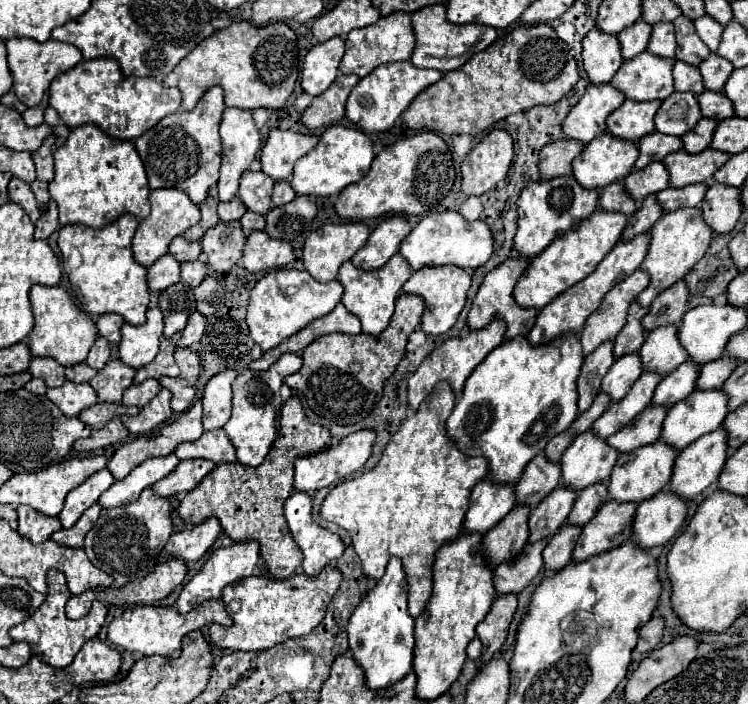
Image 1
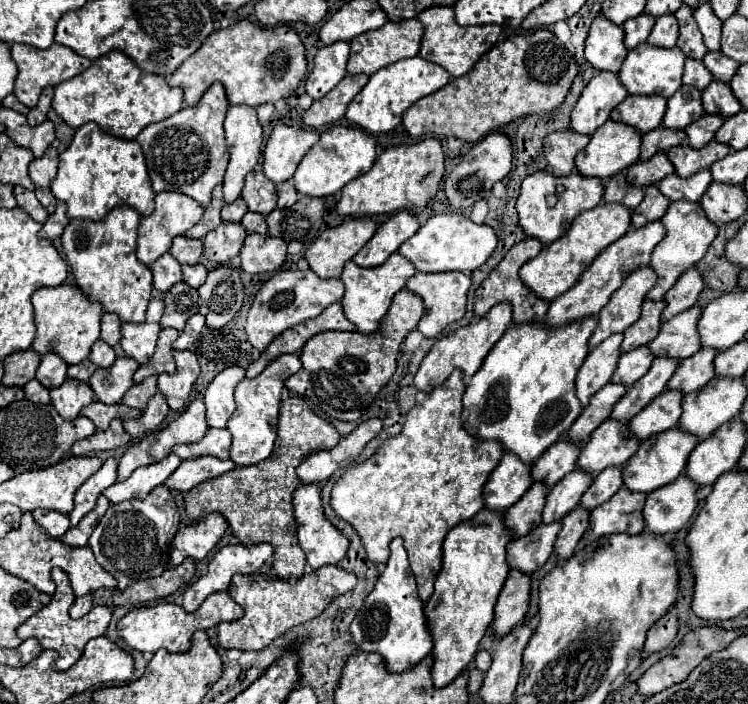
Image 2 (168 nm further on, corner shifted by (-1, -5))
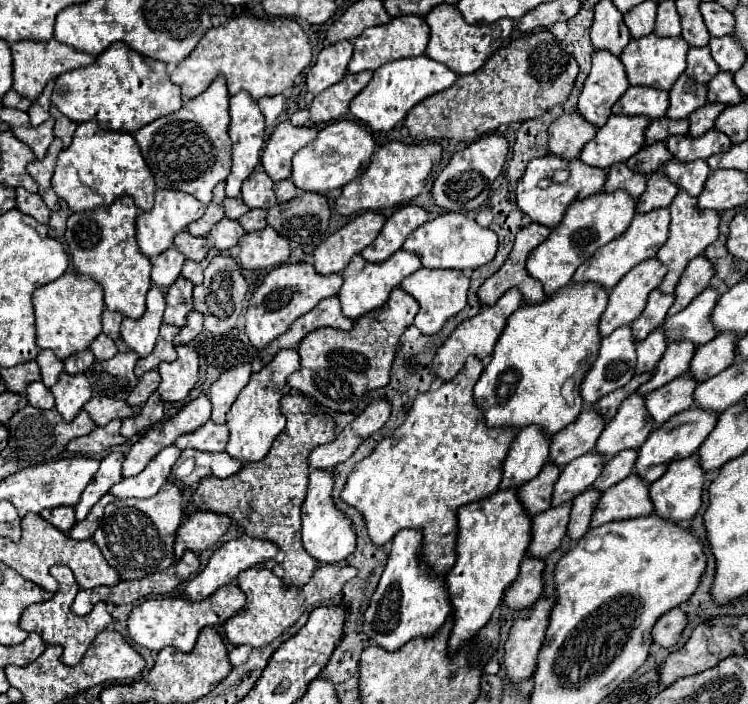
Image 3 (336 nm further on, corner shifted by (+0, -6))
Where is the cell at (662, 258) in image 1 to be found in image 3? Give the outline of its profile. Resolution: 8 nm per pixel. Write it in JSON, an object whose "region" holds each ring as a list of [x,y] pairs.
{"region":[[[678,190],[676,198],[672,200],[672,204],[668,206],[670,208],[670,214],[672,214],[672,222],[670,222],[670,236],[666,240],[666,244],[658,250],[656,258],[668,268],[668,274],[666,278],[662,280],[660,284],[660,290],[664,294],[672,294],[684,268],[688,266],[688,262],[692,258],[696,258],[698,254],[702,254],[708,244],[716,242],[716,236],[718,236],[718,224],[720,224],[720,214],[716,210],[702,210],[696,202],[696,198],[688,196],[688,192],[684,190]]]}

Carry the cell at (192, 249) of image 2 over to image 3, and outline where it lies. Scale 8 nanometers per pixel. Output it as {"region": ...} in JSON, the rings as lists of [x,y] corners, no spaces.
{"region":[[[180,232],[176,238],[174,238],[174,246],[190,260],[194,262],[202,262],[206,252],[208,252],[208,242],[206,238],[196,238],[192,236],[190,232]]]}

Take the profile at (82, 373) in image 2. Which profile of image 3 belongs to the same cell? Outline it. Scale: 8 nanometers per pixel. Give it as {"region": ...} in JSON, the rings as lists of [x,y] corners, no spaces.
{"region":[[[84,350],[84,352],[78,352],[78,354],[72,354],[64,360],[64,370],[68,374],[78,374],[78,372],[84,372],[90,364],[94,362],[94,356],[90,350]]]}

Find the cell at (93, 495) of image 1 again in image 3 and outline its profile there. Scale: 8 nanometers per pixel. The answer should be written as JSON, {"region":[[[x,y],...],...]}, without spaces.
{"region":[[[114,450],[114,452],[110,452],[108,456],[102,458],[96,476],[86,486],[86,490],[82,492],[80,502],[76,504],[76,520],[78,522],[88,516],[92,506],[110,490],[112,484],[116,484],[124,478],[122,476],[122,462],[124,462],[124,454],[118,452],[118,450]]]}

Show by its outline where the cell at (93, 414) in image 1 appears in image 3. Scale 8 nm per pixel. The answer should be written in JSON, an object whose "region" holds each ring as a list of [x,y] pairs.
{"region":[[[94,396],[84,404],[84,410],[92,416],[96,426],[102,426],[114,418],[136,416],[140,412],[140,406],[128,406],[126,400],[116,400],[108,396]]]}

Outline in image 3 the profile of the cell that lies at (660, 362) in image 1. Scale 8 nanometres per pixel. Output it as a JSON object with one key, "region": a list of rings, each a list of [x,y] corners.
{"region":[[[708,286],[702,294],[698,294],[688,308],[682,312],[666,318],[664,328],[668,342],[680,342],[690,340],[694,344],[706,344],[710,342],[718,332],[712,324],[712,310],[718,302],[720,290]]]}

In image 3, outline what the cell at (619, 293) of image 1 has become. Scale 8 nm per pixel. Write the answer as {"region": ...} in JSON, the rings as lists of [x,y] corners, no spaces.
{"region":[[[656,258],[644,260],[634,266],[622,280],[610,290],[608,306],[600,318],[600,334],[608,336],[616,328],[632,324],[644,310],[648,294],[660,286],[666,276],[666,266]]]}

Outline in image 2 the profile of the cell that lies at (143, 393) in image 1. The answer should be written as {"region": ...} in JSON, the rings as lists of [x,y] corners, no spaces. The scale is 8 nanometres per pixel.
{"region":[[[147,377],[143,383],[137,383],[133,385],[125,397],[123,397],[123,403],[127,407],[133,407],[133,409],[145,409],[147,407],[147,401],[153,397],[153,393],[157,391],[157,377]]]}

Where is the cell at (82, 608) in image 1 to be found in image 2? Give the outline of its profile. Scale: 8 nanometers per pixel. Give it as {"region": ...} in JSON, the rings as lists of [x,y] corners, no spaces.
{"region":[[[188,557],[179,566],[173,569],[165,569],[159,577],[149,581],[137,581],[131,583],[125,591],[117,589],[101,589],[95,593],[87,593],[83,597],[77,597],[75,603],[69,609],[69,615],[73,619],[81,619],[87,615],[95,605],[131,605],[131,607],[143,607],[155,601],[161,601],[175,593],[181,585],[187,585],[195,574],[195,561]]]}

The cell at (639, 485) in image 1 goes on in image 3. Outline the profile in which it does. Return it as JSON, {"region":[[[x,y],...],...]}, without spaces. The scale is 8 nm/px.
{"region":[[[688,408],[676,416],[672,416],[670,420],[666,420],[662,426],[654,428],[648,436],[648,440],[642,444],[642,448],[638,450],[638,460],[636,460],[636,474],[642,476],[646,482],[654,482],[658,480],[670,462],[680,460],[680,458],[688,458],[692,456],[700,444],[708,438],[708,434],[714,430],[718,422],[718,414],[716,412],[708,412],[704,408]]]}

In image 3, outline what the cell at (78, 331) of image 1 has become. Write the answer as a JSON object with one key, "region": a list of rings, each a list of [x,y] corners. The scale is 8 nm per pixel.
{"region":[[[66,272],[58,280],[36,288],[32,294],[32,304],[36,312],[36,336],[38,346],[52,350],[58,358],[68,358],[76,352],[88,350],[92,340],[102,332],[102,312],[104,312],[104,292],[102,286],[90,278],[76,272]]]}

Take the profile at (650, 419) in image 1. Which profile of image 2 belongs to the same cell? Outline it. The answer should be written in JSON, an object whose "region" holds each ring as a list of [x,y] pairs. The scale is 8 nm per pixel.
{"region":[[[663,391],[649,403],[641,413],[637,413],[629,423],[629,435],[637,441],[645,441],[651,435],[663,433],[677,425],[681,417],[681,393],[679,391]]]}

